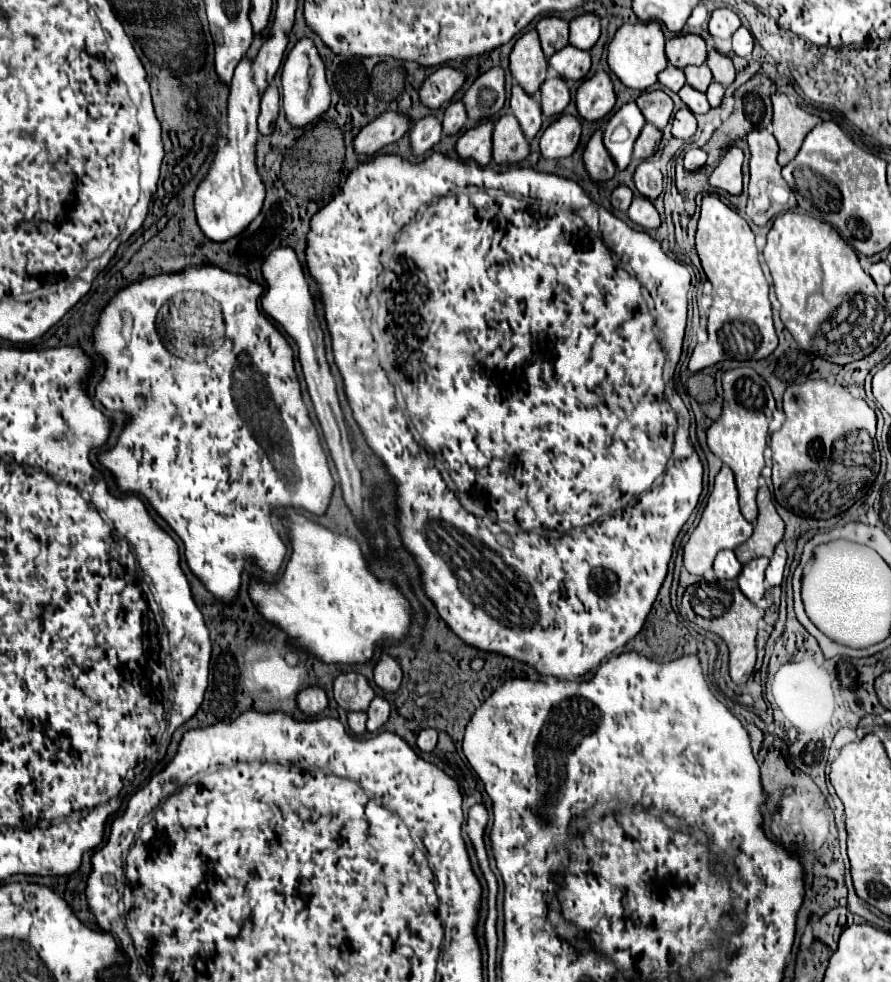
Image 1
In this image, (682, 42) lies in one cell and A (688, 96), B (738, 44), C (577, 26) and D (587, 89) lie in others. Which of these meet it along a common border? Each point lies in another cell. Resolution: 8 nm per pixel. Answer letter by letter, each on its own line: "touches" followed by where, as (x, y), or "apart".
A: apart
B: apart
C: apart
D: apart

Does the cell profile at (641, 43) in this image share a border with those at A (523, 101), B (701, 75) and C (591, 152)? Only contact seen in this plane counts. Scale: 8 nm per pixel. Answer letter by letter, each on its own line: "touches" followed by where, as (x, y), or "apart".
A: apart
B: apart
C: apart

